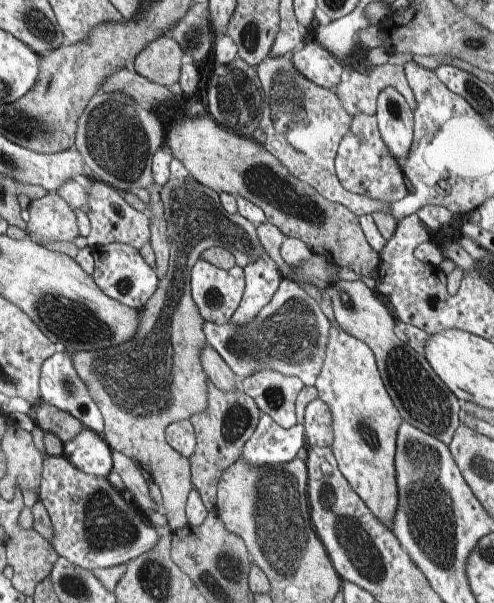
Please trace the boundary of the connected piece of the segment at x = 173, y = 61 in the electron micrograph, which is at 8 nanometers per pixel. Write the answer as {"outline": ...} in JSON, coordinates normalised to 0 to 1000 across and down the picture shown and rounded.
{"outline":[[[328,58],[277,90],[265,111],[283,126],[340,144],[362,136],[370,90],[374,86],[352,63]]]}

